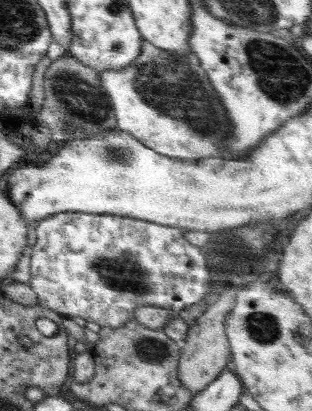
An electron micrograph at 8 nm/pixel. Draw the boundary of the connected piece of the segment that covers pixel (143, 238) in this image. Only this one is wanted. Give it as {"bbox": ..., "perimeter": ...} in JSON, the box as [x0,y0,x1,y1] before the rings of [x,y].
{"bbox":[28,212,214,328],"perimeter":[[[61,212],[38,221],[35,232],[37,240],[32,248],[30,262],[31,279],[28,283],[37,293],[38,304],[55,310],[55,312],[58,312],[63,317],[83,317],[86,321],[96,322],[101,327],[117,328],[133,320],[135,310],[143,306],[161,307],[179,313],[183,308],[193,306],[193,304],[203,303],[205,300],[209,302],[209,298],[211,298],[211,288],[214,287],[214,284],[211,282],[211,274],[207,267],[204,249],[187,242],[186,237],[183,236],[183,232],[179,227],[155,224],[154,222],[143,221],[128,216],[91,214],[87,212]]]}

